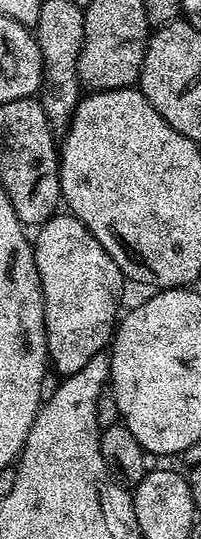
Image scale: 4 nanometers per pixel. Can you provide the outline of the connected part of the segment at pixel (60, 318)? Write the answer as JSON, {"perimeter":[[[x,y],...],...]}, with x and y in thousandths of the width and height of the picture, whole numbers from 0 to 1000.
{"perimeter":[[[279,393],[219,419],[189,421],[164,442],[174,488],[214,536],[214,592],[234,618],[234,660],[264,673],[264,686],[294,698],[403,690],[463,660],[517,655],[572,618],[582,592],[597,588],[592,551],[612,545],[622,518],[602,497],[562,490],[562,475],[502,460],[502,453],[348,393]]]}

